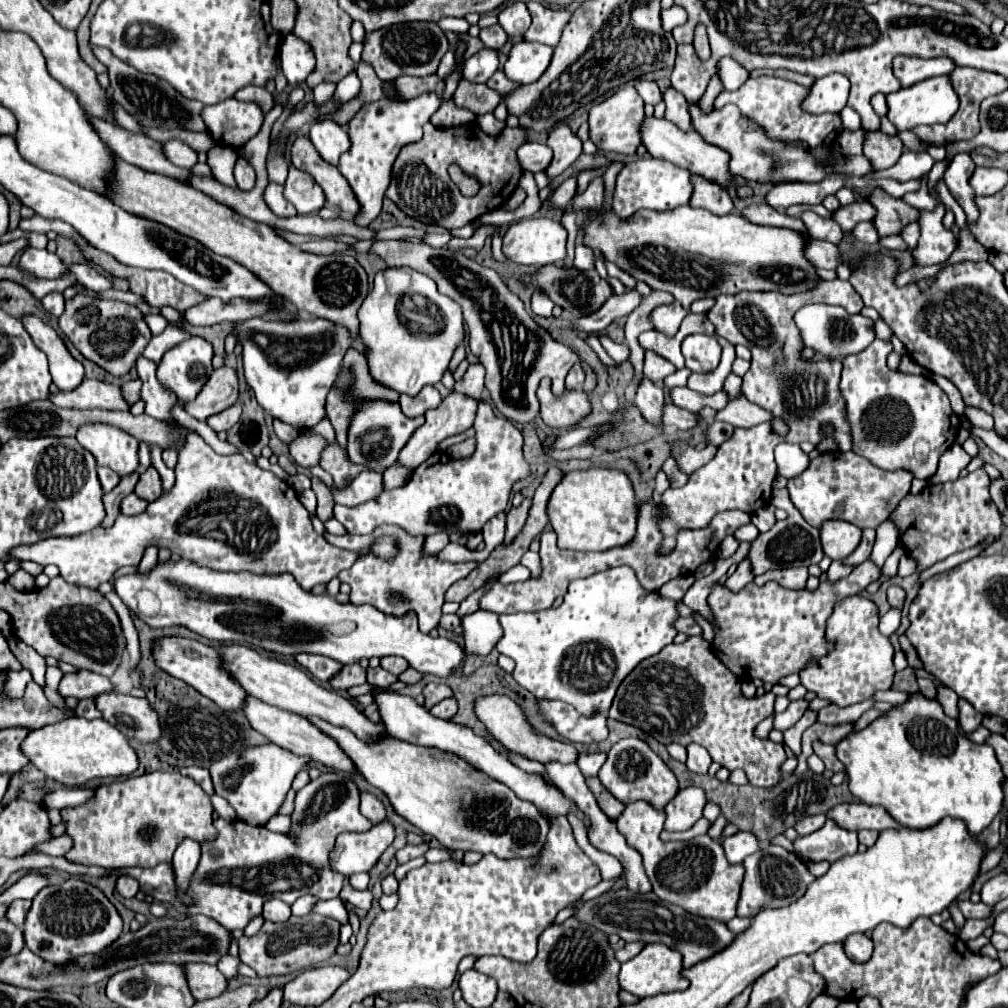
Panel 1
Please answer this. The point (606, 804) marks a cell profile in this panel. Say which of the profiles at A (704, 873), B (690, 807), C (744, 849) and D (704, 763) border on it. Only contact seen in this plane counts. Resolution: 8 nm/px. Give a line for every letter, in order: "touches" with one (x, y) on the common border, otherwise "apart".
A: touches (620, 813)
B: apart
C: apart
D: apart

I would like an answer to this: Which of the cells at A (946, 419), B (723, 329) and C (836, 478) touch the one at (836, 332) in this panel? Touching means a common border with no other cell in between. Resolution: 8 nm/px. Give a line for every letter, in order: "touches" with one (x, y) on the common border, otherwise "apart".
A: touches (859, 352)
B: touches (818, 303)
C: apart

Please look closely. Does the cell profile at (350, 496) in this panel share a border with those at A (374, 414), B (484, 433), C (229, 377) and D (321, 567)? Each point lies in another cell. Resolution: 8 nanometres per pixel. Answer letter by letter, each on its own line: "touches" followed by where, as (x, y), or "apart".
A: touches (375, 470)
B: touches (360, 503)
C: apart
D: apart

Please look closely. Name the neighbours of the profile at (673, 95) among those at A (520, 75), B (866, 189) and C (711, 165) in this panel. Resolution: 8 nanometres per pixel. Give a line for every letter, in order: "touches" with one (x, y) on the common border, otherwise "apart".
A: apart
B: touches (689, 115)
C: touches (676, 125)

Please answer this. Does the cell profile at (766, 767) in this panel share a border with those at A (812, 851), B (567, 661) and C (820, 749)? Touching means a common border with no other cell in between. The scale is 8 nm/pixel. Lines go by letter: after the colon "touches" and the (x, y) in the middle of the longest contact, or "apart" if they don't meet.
A: apart
B: touches (631, 671)
C: apart

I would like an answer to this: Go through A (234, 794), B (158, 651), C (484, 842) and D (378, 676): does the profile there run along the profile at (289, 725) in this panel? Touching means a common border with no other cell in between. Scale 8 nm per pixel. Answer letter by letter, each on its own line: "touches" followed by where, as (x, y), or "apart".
A: touches (291, 751)
B: touches (243, 702)
C: touches (335, 741)
D: apart

